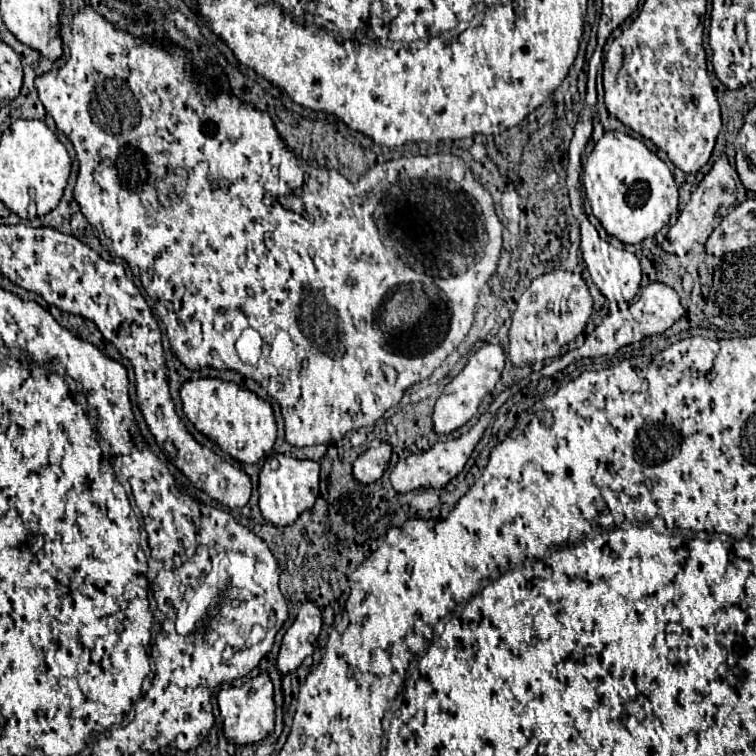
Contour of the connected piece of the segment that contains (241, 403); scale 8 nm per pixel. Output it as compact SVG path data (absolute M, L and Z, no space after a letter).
M189 379L181 385L181 403L183 413L193 423L193 427L203 433L209 441L217 443L219 449L239 463L253 465L261 457L271 455L277 427L273 409L269 403L259 399L255 393L237 387L235 383L227 383L221 379Z

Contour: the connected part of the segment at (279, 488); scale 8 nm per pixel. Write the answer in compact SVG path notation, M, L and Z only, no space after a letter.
M279 453L271 455L265 461L259 473L259 509L265 521L277 527L293 525L305 509L313 507L317 495L319 495L319 463L309 459L299 461Z

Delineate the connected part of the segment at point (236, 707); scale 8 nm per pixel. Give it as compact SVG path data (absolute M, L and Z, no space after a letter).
M267 673L257 675L249 683L241 687L223 689L217 695L217 705L223 717L223 733L233 745L253 745L263 741L269 733L273 733L275 721L275 703L273 703L273 683Z

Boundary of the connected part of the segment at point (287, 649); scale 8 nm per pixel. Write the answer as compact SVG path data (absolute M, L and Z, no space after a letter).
M311 601L303 603L295 623L287 629L281 643L281 651L277 657L277 671L281 675L293 673L303 663L303 659L313 653L319 631L321 631L321 611Z

